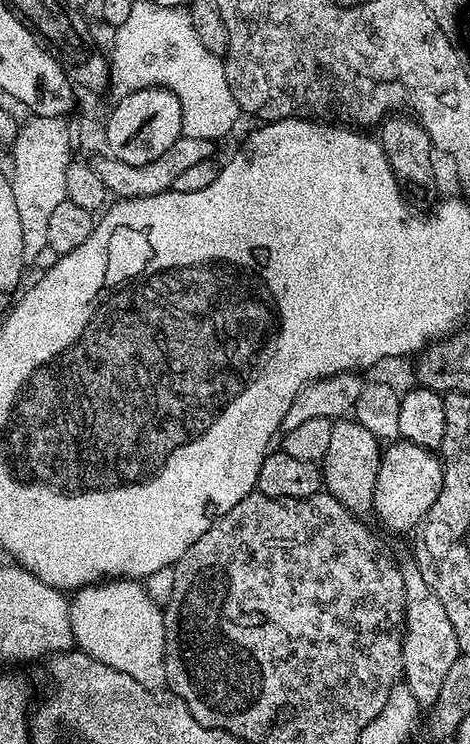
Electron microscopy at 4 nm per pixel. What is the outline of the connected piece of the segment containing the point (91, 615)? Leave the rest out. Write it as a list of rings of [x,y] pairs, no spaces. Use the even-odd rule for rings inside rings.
[[[113,578],[75,589],[68,613],[72,639],[79,651],[122,670],[122,674],[130,674],[142,686],[153,690],[165,687],[164,614],[161,605],[150,602],[150,594],[146,594],[140,580]]]

